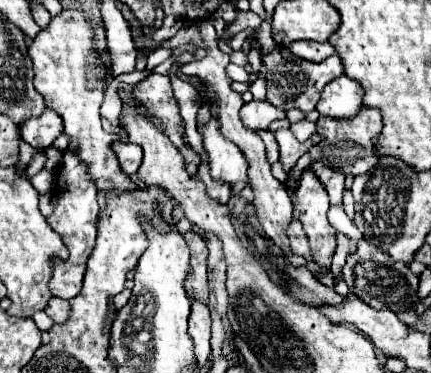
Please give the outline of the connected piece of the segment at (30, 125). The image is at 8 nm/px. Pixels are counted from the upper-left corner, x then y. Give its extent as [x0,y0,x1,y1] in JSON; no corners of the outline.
[21,110,63,150]

